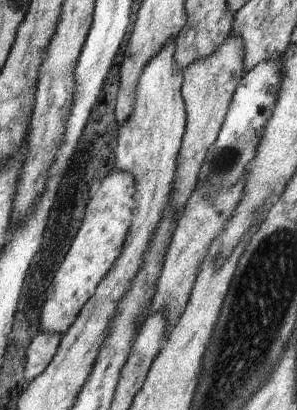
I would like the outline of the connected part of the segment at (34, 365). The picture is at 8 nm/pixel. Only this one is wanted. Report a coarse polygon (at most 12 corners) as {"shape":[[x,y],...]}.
{"shape":[[36,334],[25,349],[24,379],[45,370],[61,335]]}

